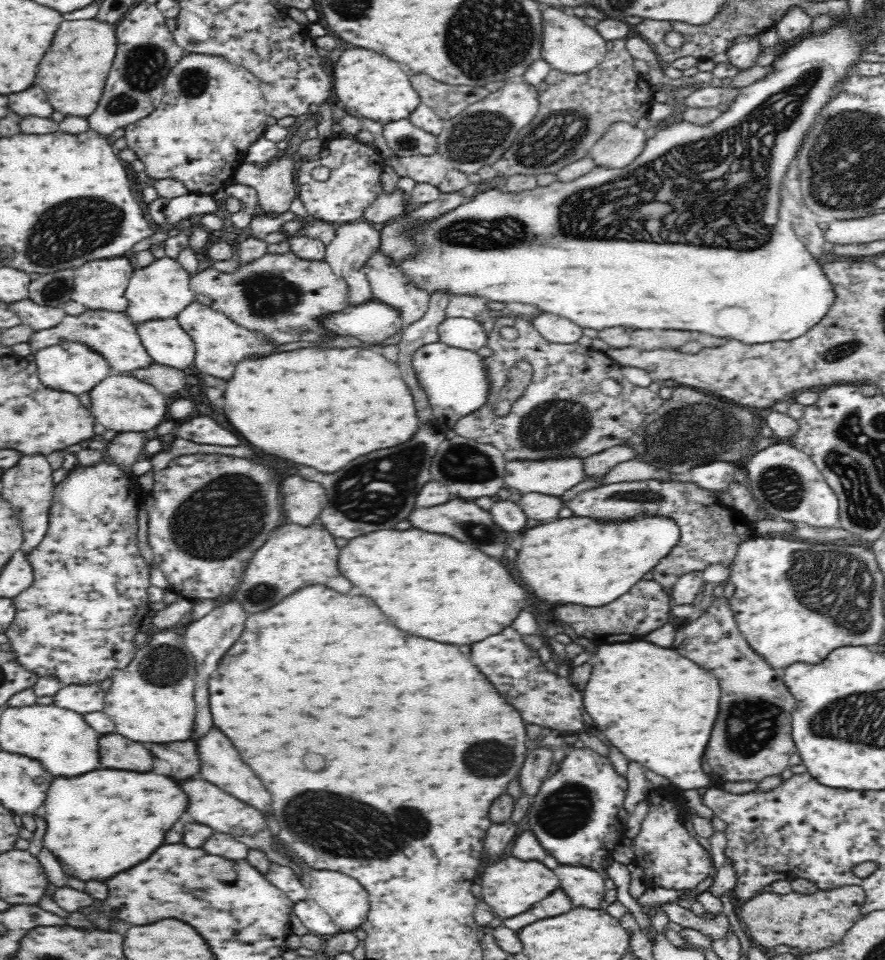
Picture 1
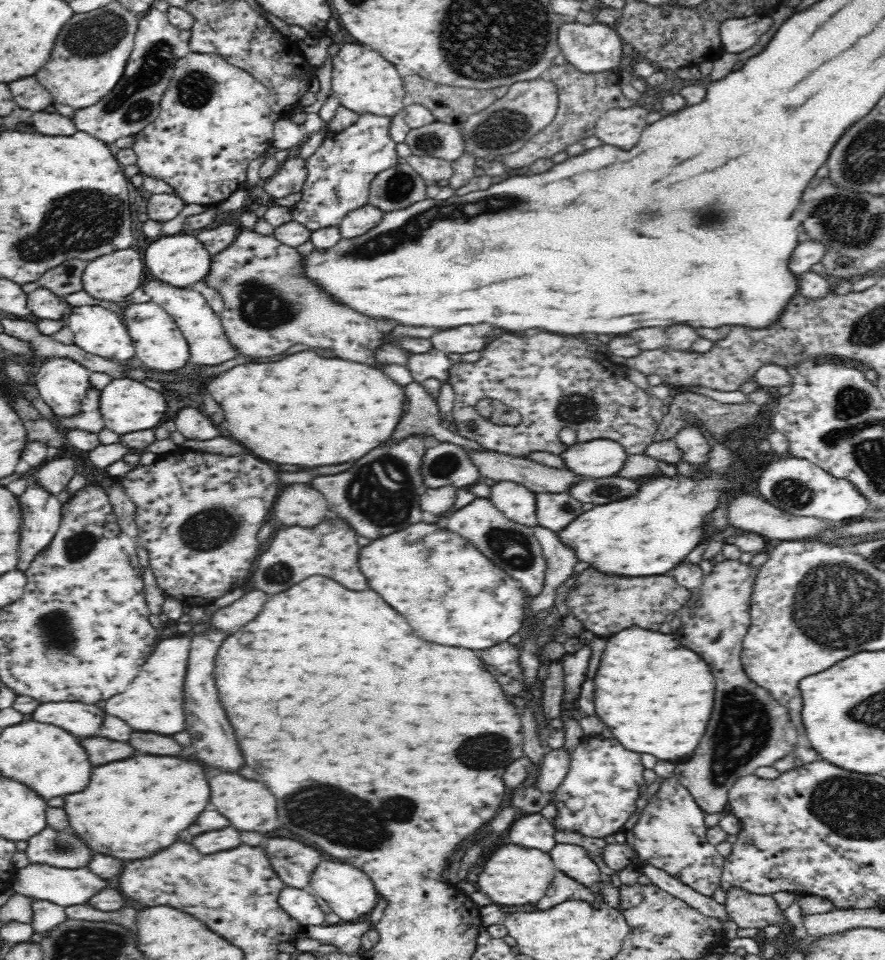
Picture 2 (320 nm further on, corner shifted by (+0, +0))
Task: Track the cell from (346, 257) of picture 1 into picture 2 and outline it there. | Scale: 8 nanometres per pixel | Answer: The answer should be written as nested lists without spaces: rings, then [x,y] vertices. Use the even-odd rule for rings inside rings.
[[[369,202],[350,211],[339,224],[342,238],[354,238],[354,236],[366,234],[368,230],[372,230],[381,223],[384,213],[381,208],[372,206]]]

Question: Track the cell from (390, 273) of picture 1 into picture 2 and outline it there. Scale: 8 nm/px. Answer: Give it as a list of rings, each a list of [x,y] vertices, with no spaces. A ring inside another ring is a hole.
[[[254,230],[239,232],[226,250],[211,255],[210,270],[202,281],[224,301],[220,317],[230,345],[238,349],[238,354],[264,358],[282,354],[294,344],[306,344],[334,350],[344,360],[376,366],[375,352],[394,324],[366,318],[330,300],[330,296],[302,275],[302,262],[295,248]]]

